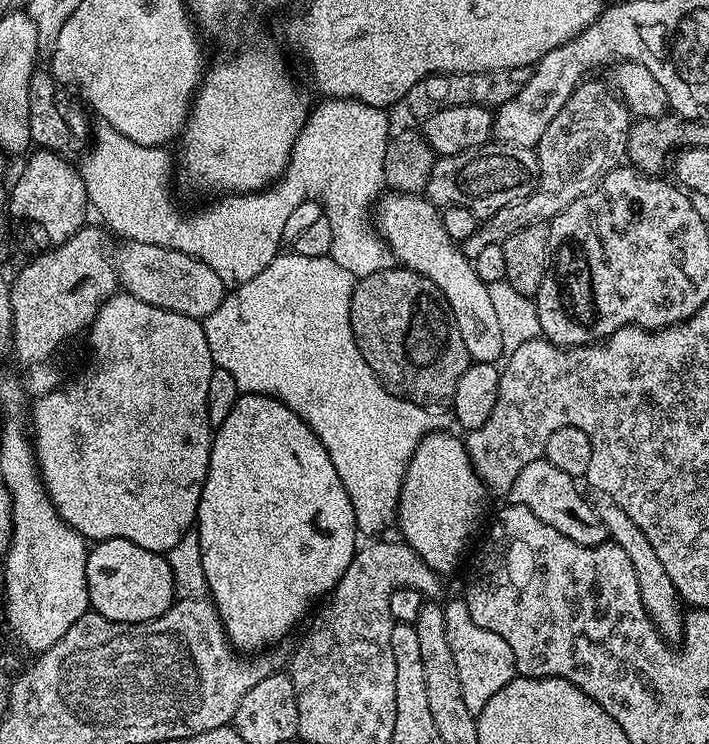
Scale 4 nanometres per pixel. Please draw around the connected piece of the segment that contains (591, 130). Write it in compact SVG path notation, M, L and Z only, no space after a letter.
M585 79L570 94L566 106L554 114L546 134L535 146L538 168L538 183L532 193L502 210L483 217L477 223L474 234L462 242L465 256L474 258L485 246L503 244L510 234L518 234L531 224L552 221L570 202L574 202L591 188L595 188L607 172L611 172L625 159L628 148L630 113L628 105L620 99L611 87L600 80Z

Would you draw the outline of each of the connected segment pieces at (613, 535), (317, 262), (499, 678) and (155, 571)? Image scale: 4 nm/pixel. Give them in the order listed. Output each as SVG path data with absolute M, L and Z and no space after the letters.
M604 498L600 501L602 501L601 504L595 505L596 519L602 528L604 524L605 530L608 531L607 539L611 543L622 546L622 550L626 550L626 558L630 558L630 562L634 566L634 574L638 578L638 590L642 594L642 602L644 609L648 611L648 616L656 623L656 628L665 640L683 641L686 636L685 613L680 612L680 608L682 609L680 593L676 591L674 582L670 582L670 574L666 574L666 566L662 566L658 554L654 554L654 548L650 546L650 538L646 538L646 534L642 534L642 530L638 530L634 518L630 518L630 514L612 500Z
M277 254L270 262L270 266L266 266L266 270L262 270L262 274L258 274L258 278L250 278L250 282L235 285L225 295L218 310L214 310L210 315L204 317L202 323L206 342L210 346L212 362L215 367L230 370L230 375L234 377L234 382L239 386L241 393L261 392L264 396L274 396L307 422L310 430L314 430L314 434L322 442L322 446L326 446L326 450L330 454L330 462L334 462L334 470L338 470L338 478L342 478L342 486L346 486L346 494L350 494L357 529L363 535L365 532L368 538L372 538L380 534L375 534L375 532L382 531L391 520L393 523L397 519L400 506L400 487L404 481L412 452L420 444L420 439L427 436L433 427L432 416L428 413L431 411L425 405L415 404L413 400L385 387L380 377L376 375L376 371L362 358L360 348L356 344L356 336L352 333L350 326L350 302L352 301L354 277L346 270L342 270L342 266L338 266L338 262L334 262L331 255L319 256L318 258L306 258L295 254L284 255Z
M463 599L447 601L444 604L444 617L446 618L446 642L450 642L450 654L454 654L454 666L458 666L458 678L462 682L462 696L466 698L466 706L470 710L479 714L506 686L511 680L516 679L518 673L516 670L516 659L514 650L510 650L510 642L494 630L486 630L470 618L470 610L464 604Z
M101 540L95 545L88 553L88 561L86 562L86 582L88 583L88 602L91 611L97 612L99 616L104 616L108 620L114 622L122 622L123 624L141 624L147 620L153 620L161 616L167 608L171 608L174 603L174 597L176 596L176 587L174 586L174 578L170 574L170 566L167 559L159 552L151 552L146 550L142 546L138 546L134 542L129 540Z

